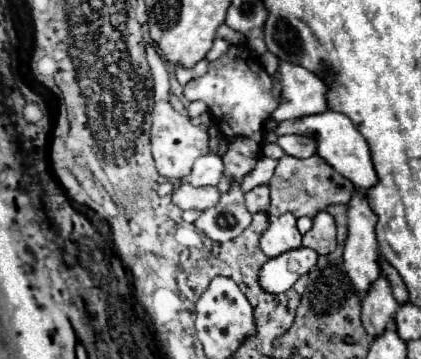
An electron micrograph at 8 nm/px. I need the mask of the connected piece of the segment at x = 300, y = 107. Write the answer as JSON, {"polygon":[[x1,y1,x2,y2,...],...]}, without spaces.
{"polygon":[[283,62,279,66,279,74,281,74,281,86,283,86,279,106,267,118,264,125,269,120,281,122,281,120,301,118,307,114,329,110,327,100,325,100,327,84,319,76,291,62]]}

